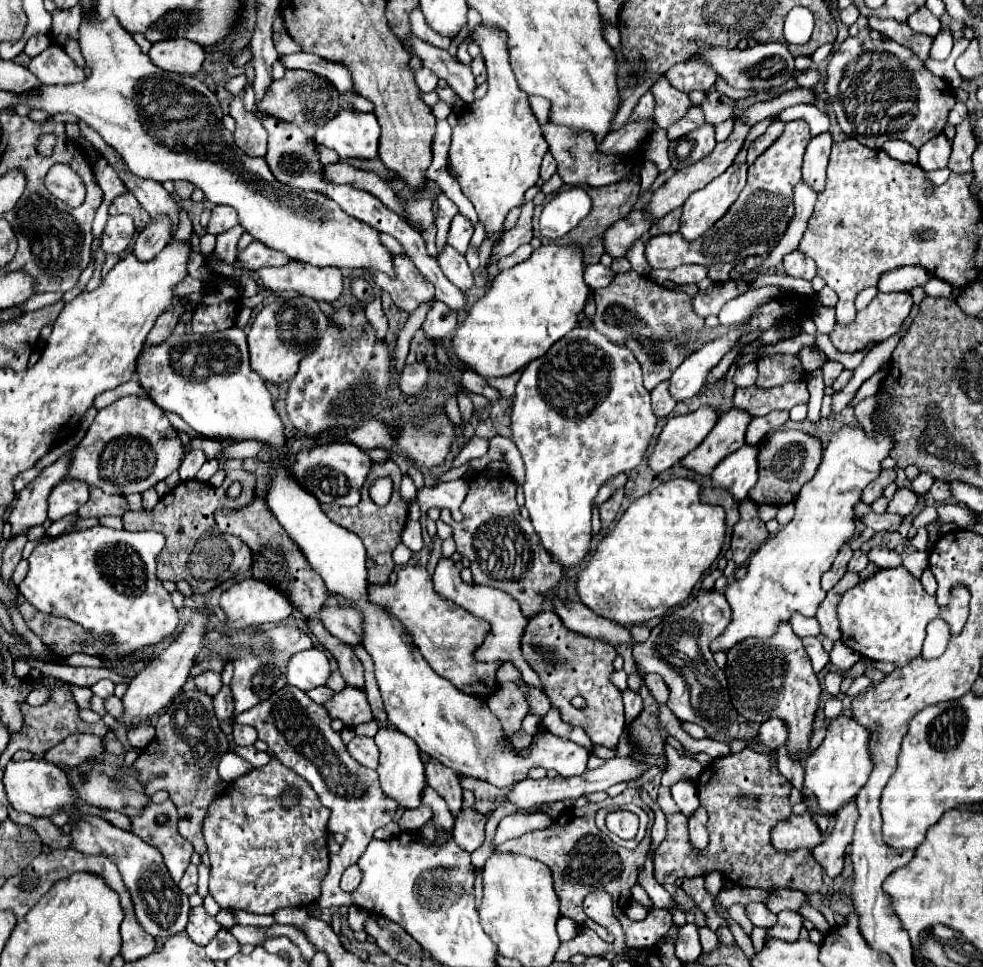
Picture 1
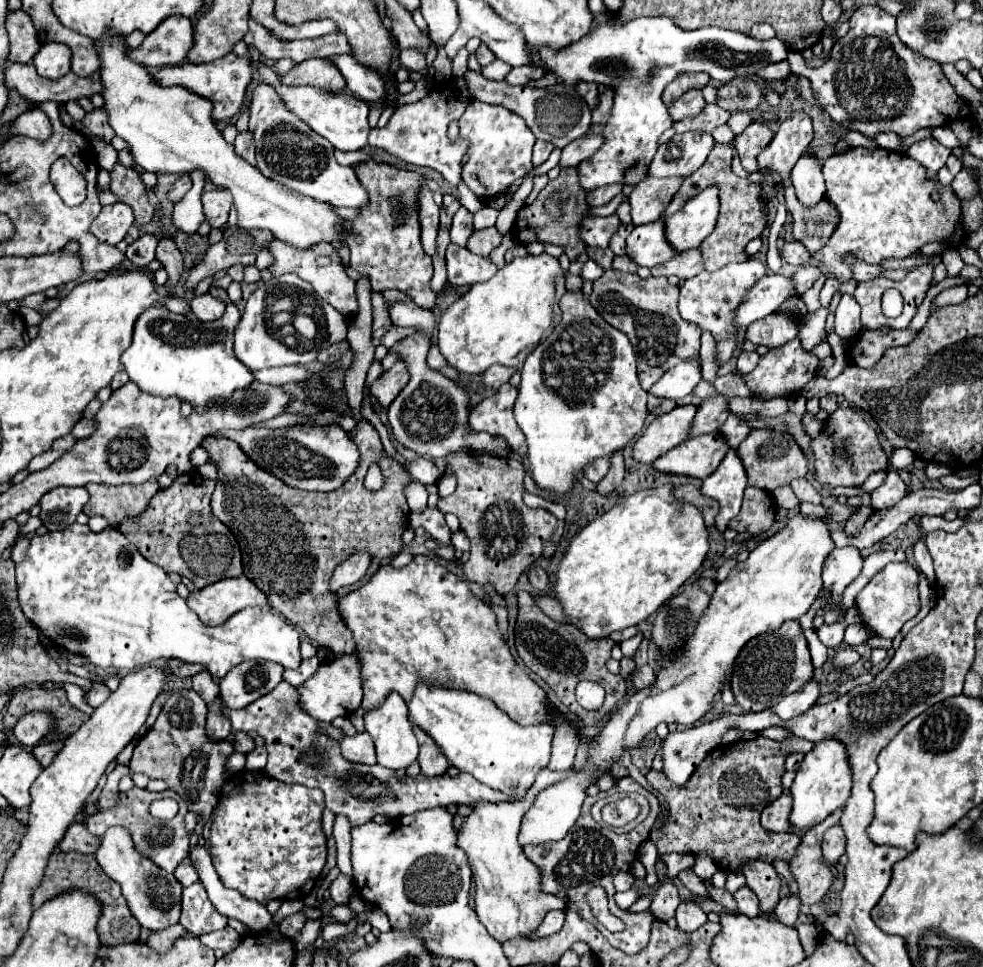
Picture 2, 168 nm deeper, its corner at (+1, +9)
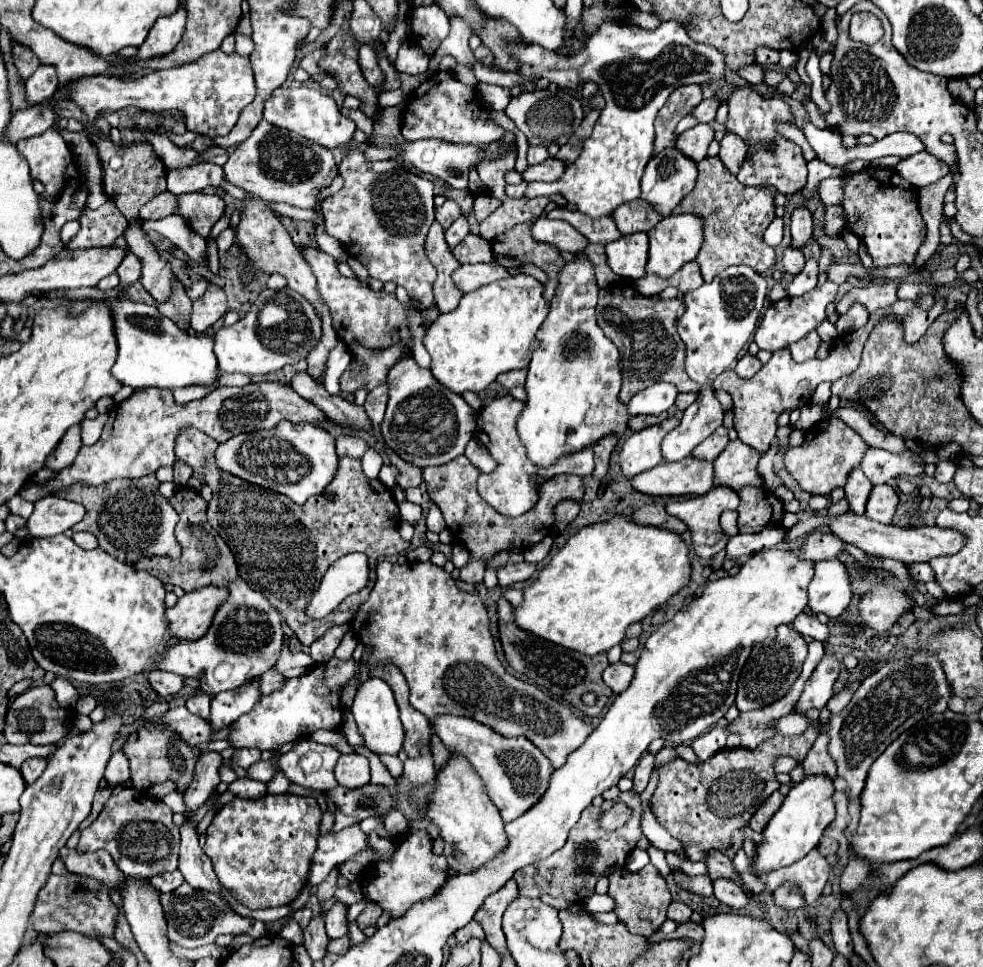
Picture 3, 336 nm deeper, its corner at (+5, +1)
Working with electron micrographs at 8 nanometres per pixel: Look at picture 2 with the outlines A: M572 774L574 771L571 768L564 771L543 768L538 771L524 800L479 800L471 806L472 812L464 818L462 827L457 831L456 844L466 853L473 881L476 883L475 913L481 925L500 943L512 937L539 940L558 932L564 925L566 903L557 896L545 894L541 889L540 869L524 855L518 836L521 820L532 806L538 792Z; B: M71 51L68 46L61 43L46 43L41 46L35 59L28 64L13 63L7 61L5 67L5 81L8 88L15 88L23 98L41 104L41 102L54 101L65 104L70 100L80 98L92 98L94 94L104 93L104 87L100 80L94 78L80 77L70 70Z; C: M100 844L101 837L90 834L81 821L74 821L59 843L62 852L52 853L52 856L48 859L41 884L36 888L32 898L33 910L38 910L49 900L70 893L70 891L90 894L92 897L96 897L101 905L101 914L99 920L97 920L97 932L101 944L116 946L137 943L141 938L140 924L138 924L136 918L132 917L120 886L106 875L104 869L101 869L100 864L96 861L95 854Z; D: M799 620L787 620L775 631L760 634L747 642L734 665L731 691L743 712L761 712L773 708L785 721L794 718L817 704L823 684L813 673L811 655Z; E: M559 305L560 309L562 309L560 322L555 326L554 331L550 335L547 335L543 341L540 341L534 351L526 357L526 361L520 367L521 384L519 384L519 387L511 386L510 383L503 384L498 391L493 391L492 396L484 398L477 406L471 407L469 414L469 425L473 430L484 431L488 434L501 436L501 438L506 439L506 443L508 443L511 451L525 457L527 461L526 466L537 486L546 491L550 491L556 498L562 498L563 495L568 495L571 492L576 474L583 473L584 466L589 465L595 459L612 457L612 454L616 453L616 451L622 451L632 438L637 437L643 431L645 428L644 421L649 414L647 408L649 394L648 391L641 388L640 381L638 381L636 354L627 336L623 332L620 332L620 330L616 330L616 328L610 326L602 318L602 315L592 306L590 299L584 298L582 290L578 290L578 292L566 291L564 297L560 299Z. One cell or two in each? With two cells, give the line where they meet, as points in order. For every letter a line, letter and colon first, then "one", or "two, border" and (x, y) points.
A: two, border (564, 911), (562, 909), (551, 909), (529, 936)
B: two, border (32, 61), (36, 71), (43, 77), (57, 79), (70, 72)
C: two, border (62, 852), (77, 851), (94, 855)
D: two, border (813, 677), (792, 693), (772, 707)
E: two, border (517, 387), (512, 413), (523, 433), (526, 444), (525, 456)

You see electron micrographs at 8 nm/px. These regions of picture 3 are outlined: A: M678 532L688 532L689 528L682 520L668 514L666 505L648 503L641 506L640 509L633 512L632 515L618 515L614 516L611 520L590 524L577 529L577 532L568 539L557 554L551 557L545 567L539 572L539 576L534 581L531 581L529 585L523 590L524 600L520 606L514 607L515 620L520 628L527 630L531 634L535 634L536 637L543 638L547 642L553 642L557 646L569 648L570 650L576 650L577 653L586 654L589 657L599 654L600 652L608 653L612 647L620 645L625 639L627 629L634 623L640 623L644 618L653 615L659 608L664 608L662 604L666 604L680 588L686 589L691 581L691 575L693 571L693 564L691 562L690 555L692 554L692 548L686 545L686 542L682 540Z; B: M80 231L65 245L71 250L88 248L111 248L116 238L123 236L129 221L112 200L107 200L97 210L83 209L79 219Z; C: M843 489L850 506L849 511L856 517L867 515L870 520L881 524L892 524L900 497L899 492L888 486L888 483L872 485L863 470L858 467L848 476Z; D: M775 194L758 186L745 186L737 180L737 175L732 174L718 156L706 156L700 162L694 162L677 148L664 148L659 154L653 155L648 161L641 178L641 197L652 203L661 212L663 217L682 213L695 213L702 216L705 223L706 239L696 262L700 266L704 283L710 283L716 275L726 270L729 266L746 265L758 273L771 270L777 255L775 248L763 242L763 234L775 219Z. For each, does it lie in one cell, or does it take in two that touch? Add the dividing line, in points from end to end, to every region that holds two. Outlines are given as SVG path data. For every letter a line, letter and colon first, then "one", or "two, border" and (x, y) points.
A: two, border (631, 515), (637, 523), (660, 525), (675, 532)
B: one
C: two, border (873, 485), (865, 504), (865, 514)
D: two, border (697, 163), (697, 175), (693, 187), (671, 210), (671, 214)

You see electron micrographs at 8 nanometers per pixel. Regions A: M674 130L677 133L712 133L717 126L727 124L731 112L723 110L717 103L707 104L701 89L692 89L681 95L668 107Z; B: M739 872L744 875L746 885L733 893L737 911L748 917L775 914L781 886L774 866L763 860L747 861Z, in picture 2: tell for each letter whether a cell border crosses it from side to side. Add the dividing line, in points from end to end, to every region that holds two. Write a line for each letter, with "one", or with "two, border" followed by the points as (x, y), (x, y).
A: two, border (707, 104), (696, 116), (685, 117), (673, 122)
B: two, border (747, 885), (757, 898), (757, 905), (761, 913)

